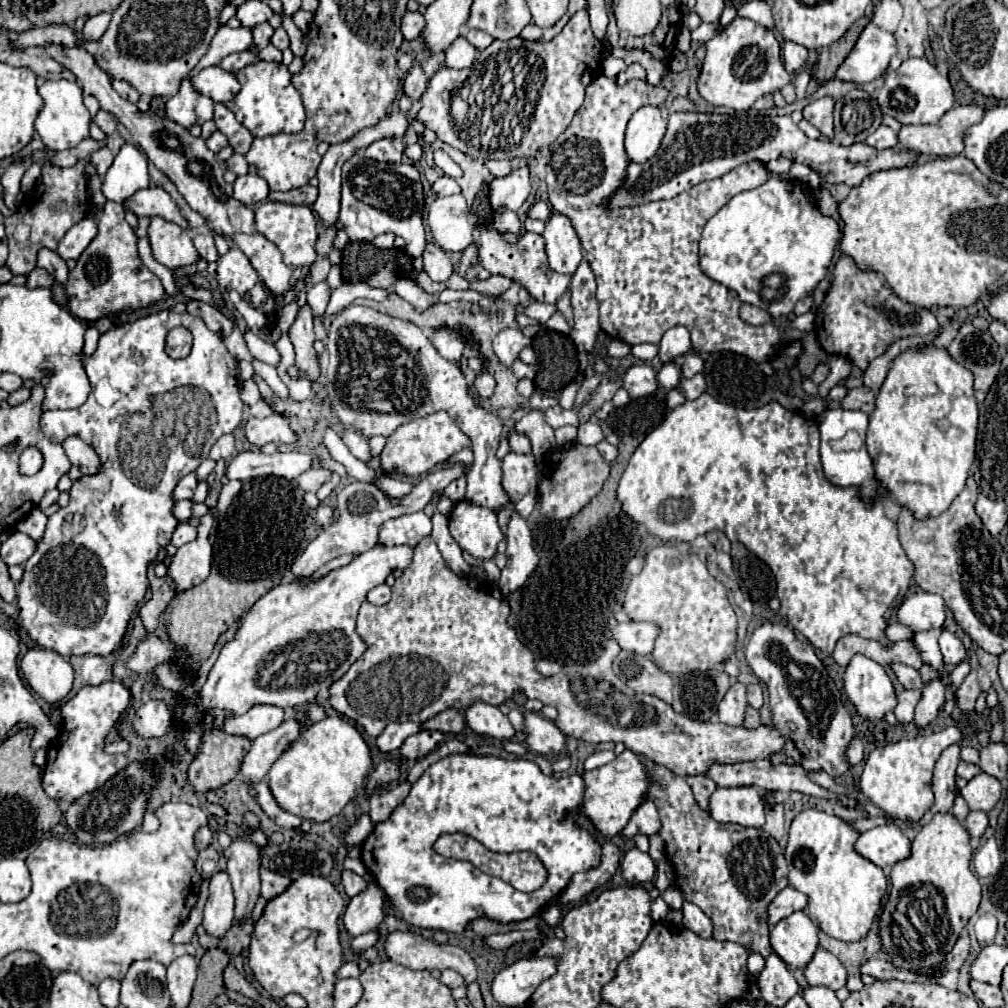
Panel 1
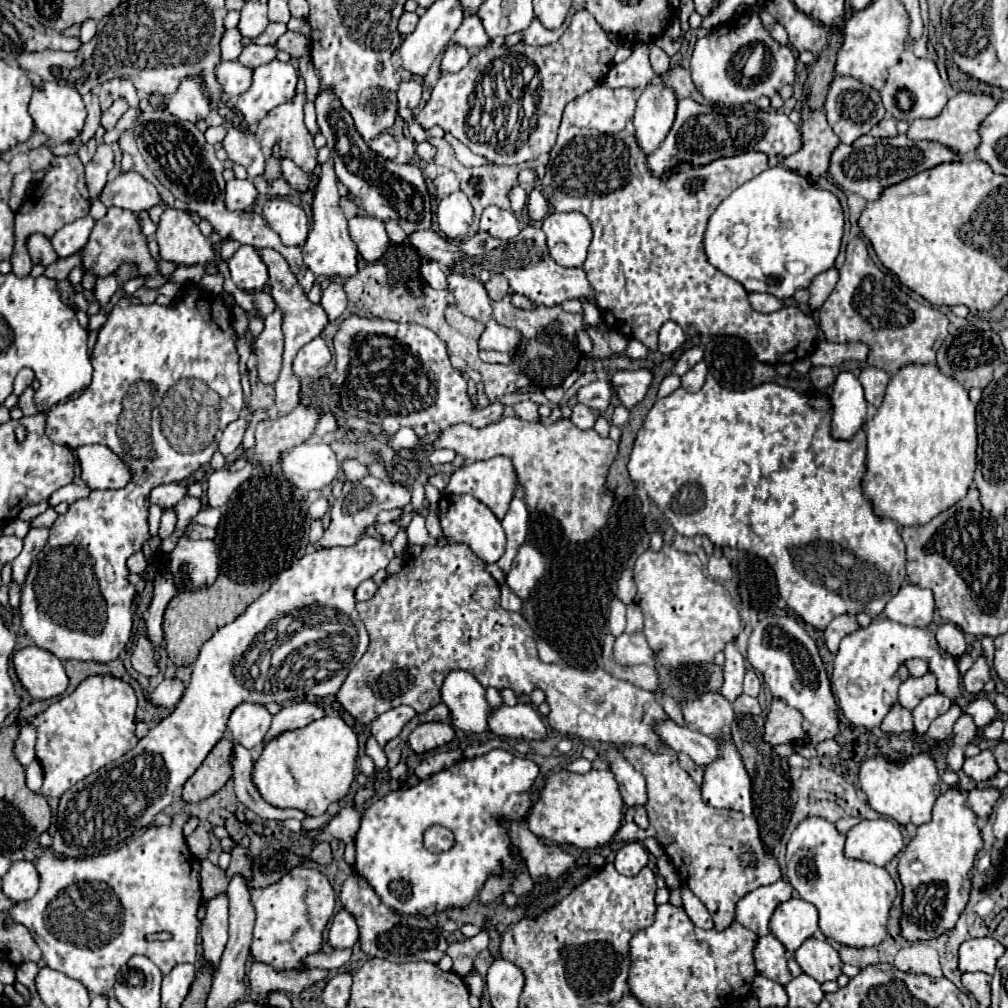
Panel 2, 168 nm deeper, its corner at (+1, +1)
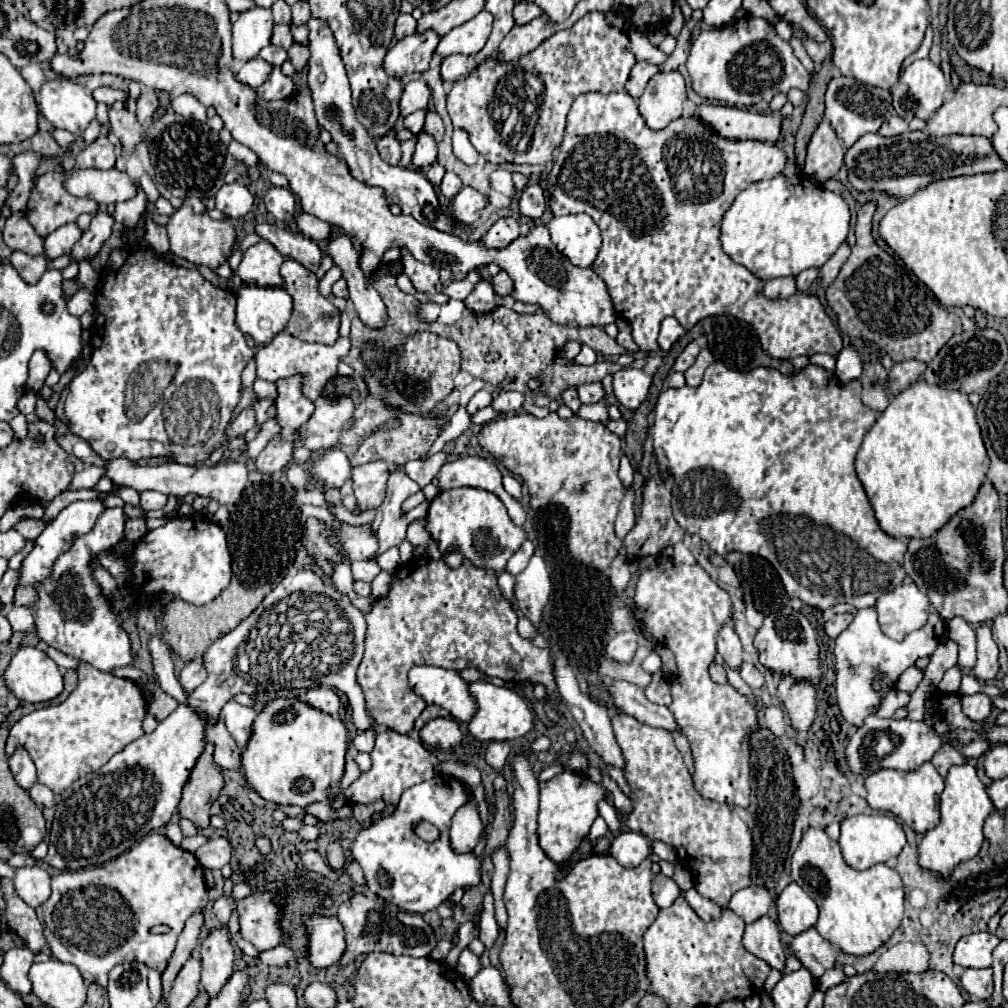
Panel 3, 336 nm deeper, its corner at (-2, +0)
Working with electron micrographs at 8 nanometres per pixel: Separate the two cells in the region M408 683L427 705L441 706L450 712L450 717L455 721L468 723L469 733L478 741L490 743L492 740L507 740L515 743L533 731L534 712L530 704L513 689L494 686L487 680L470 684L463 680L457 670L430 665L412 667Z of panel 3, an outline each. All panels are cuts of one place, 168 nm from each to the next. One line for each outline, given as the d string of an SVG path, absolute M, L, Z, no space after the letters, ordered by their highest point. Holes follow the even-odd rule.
M430 665L414 666L408 675L409 687L427 705L437 705L450 712L459 722L471 722L478 705L470 691L470 683L457 670Z
M475 681L469 686L471 694L478 705L477 713L468 722L469 733L478 741L490 743L494 741L510 741L512 743L533 731L534 712L530 704L516 691L510 688L494 686L491 682Z

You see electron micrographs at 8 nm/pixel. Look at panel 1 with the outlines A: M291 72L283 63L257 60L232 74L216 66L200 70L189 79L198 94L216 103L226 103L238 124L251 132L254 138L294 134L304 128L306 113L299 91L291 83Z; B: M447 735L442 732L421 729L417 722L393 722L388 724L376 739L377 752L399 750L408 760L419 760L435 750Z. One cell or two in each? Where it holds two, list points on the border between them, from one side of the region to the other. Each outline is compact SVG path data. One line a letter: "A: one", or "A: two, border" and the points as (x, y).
A: two, border (235, 74), (240, 88), (235, 95), (225, 102)
B: two, border (421, 729), (410, 735), (398, 749)

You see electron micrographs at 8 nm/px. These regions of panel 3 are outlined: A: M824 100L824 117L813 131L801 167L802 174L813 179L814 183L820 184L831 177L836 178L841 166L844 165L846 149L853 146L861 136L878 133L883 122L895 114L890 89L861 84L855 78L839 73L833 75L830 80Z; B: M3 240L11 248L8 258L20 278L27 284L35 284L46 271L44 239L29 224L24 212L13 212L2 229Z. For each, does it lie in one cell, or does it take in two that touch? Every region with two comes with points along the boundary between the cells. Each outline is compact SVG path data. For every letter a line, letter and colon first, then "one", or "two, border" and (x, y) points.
A: two, border (824, 117), (827, 118), (830, 126), (846, 148)
B: two, border (12, 251), (20, 250), (31, 255), (43, 255), (45, 257)

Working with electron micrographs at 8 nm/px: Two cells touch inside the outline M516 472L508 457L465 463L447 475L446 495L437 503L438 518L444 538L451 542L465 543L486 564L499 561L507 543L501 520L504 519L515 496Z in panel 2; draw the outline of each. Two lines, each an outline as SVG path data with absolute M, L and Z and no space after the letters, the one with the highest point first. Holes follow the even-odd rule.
M496 456L490 459L465 463L450 471L447 475L446 494L469 494L475 499L479 499L490 511L498 517L504 519L510 506L512 498L515 496L517 484L516 472L512 461L508 457Z
M446 494L440 497L437 506L441 531L445 539L469 545L475 555L486 564L495 563L502 558L507 543L506 534L501 520L498 520L487 505L475 499L473 495Z

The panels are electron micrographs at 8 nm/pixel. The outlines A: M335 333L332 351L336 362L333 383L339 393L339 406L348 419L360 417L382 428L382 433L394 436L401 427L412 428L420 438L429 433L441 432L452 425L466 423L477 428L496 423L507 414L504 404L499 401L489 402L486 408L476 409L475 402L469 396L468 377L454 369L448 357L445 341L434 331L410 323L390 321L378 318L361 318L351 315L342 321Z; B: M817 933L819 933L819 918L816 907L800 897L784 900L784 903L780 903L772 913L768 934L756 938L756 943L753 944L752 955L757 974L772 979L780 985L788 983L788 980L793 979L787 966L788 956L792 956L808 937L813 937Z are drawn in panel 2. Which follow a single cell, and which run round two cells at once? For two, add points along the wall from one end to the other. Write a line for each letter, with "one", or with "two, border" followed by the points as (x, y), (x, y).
A: one
B: two, border (769, 932), (778, 939), (788, 955)

